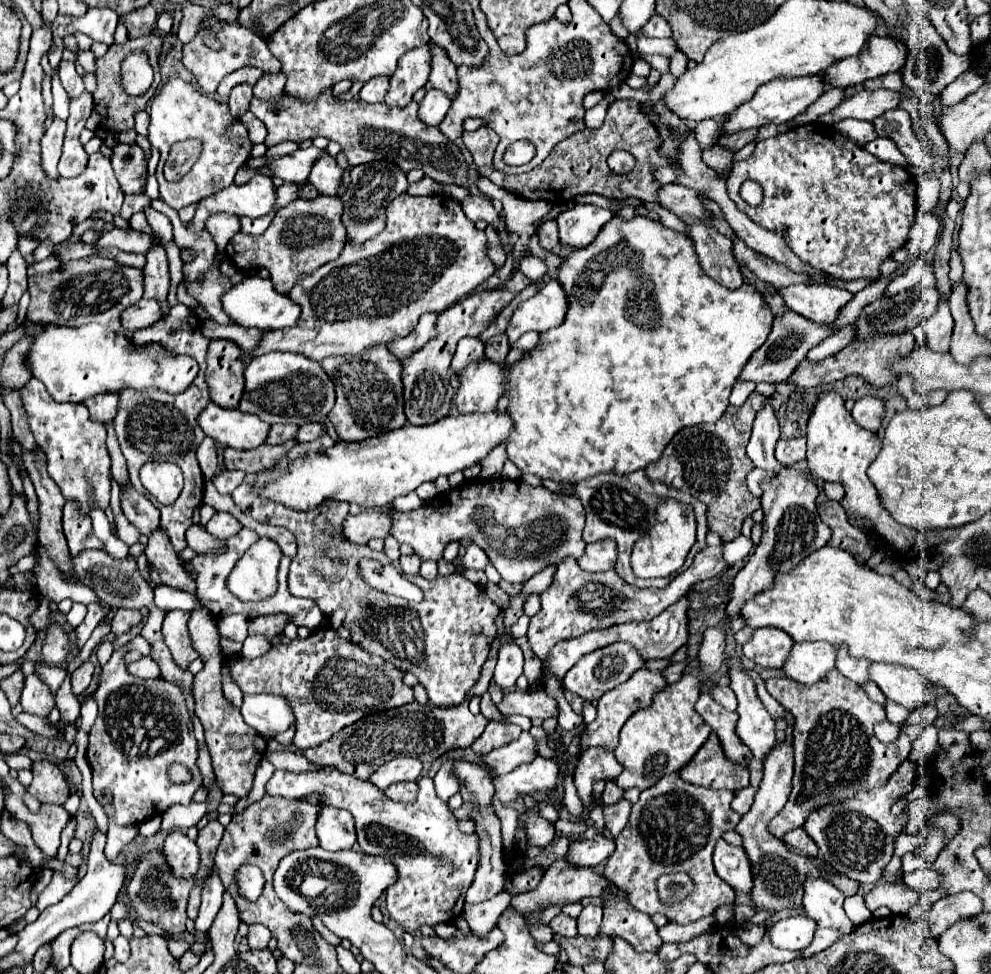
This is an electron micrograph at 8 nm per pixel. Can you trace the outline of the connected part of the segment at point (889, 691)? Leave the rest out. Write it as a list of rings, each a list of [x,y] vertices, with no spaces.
[[[880,662],[872,664],[870,674],[888,700],[906,706],[910,712],[934,700],[934,684],[924,680],[924,676],[912,668]]]

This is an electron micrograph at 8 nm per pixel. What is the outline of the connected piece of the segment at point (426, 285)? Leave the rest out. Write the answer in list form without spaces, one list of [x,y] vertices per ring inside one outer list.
[[[408,192],[400,194],[398,198],[394,198],[394,202],[388,204],[386,208],[386,230],[374,238],[370,238],[368,242],[364,242],[362,246],[354,246],[354,244],[346,244],[342,254],[324,264],[320,270],[300,278],[296,282],[296,286],[290,290],[290,298],[302,306],[302,316],[298,320],[298,324],[294,328],[284,328],[284,330],[272,330],[268,332],[262,340],[260,340],[260,346],[252,352],[252,354],[244,354],[244,360],[248,356],[258,356],[258,354],[264,354],[264,352],[272,352],[272,350],[280,350],[280,352],[298,352],[298,354],[304,354],[308,358],[314,358],[314,360],[322,360],[322,358],[330,358],[330,356],[344,356],[344,354],[362,354],[364,350],[370,350],[372,346],[380,346],[380,344],[388,344],[388,342],[394,342],[396,338],[404,338],[406,334],[410,334],[414,328],[416,328],[416,322],[418,318],[424,314],[424,312],[442,312],[446,308],[450,308],[456,300],[464,298],[466,294],[474,292],[476,286],[480,286],[482,282],[486,282],[494,272],[496,272],[496,266],[494,262],[488,258],[487,255],[488,242],[484,230],[478,230],[474,226],[472,220],[466,218],[466,214],[462,212],[462,206],[458,200],[450,198],[450,196],[444,196],[444,194],[436,194],[436,196],[410,196]]]

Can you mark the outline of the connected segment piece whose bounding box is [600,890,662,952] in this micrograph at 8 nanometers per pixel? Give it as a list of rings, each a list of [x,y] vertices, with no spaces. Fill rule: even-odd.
[[[604,890],[604,920],[600,926],[600,934],[612,938],[624,938],[638,952],[656,952],[662,944],[658,938],[656,926],[648,914],[632,908],[624,898]]]

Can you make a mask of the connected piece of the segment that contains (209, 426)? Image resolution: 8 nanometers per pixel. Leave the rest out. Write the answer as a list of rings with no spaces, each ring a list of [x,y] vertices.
[[[210,402],[202,410],[198,424],[206,432],[206,436],[238,450],[252,450],[256,446],[262,446],[270,432],[268,424],[260,422],[256,414],[244,414],[238,408],[228,410],[216,406],[214,402]]]

